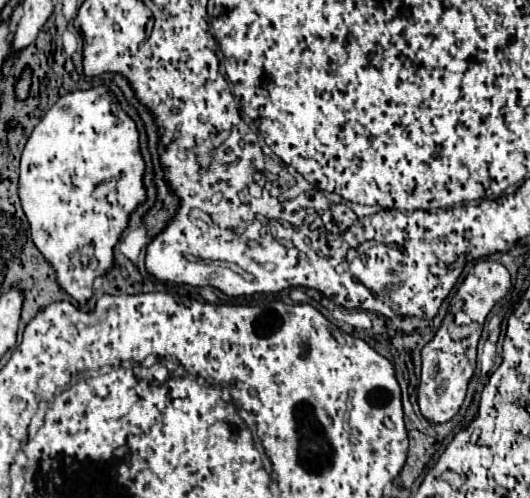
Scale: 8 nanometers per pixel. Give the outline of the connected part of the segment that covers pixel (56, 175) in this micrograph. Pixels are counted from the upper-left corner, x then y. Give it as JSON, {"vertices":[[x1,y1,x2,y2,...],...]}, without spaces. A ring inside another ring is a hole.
{"vertices":[[105,85,87,91,71,91,59,97,33,129,20,159,18,192,23,211,31,225,31,239,45,261,55,269,59,287,79,305,85,305,93,297,95,279,113,267,113,249,119,243,121,233,127,229,131,213,147,201,147,191,143,185,145,163,139,149,137,125,123,109,117,113,121,119,121,123,117,123,117,117,111,113,113,101,115,95,107,91],[109,179,113,187,105,189,103,193,99,191,97,197,97,187],[85,245,93,245,93,253,83,253,81,249]]}

